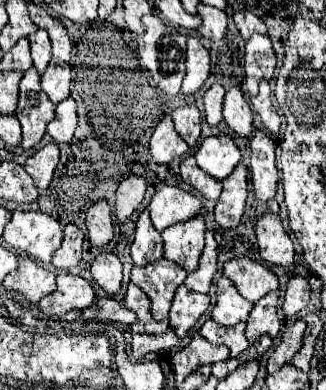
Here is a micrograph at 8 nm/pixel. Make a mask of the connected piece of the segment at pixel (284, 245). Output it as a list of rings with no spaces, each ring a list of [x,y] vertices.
[[[264,214],[256,222],[258,252],[264,262],[282,268],[294,268],[294,246],[278,214]]]

